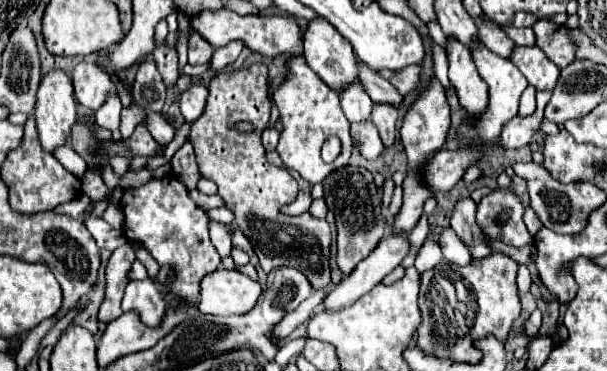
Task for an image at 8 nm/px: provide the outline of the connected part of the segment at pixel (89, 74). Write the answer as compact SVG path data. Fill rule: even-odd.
M81 61L73 69L71 77L73 77L77 103L91 111L99 109L99 105L103 103L103 97L107 97L107 89L111 89L111 93L117 93L109 75L103 73L93 61Z

